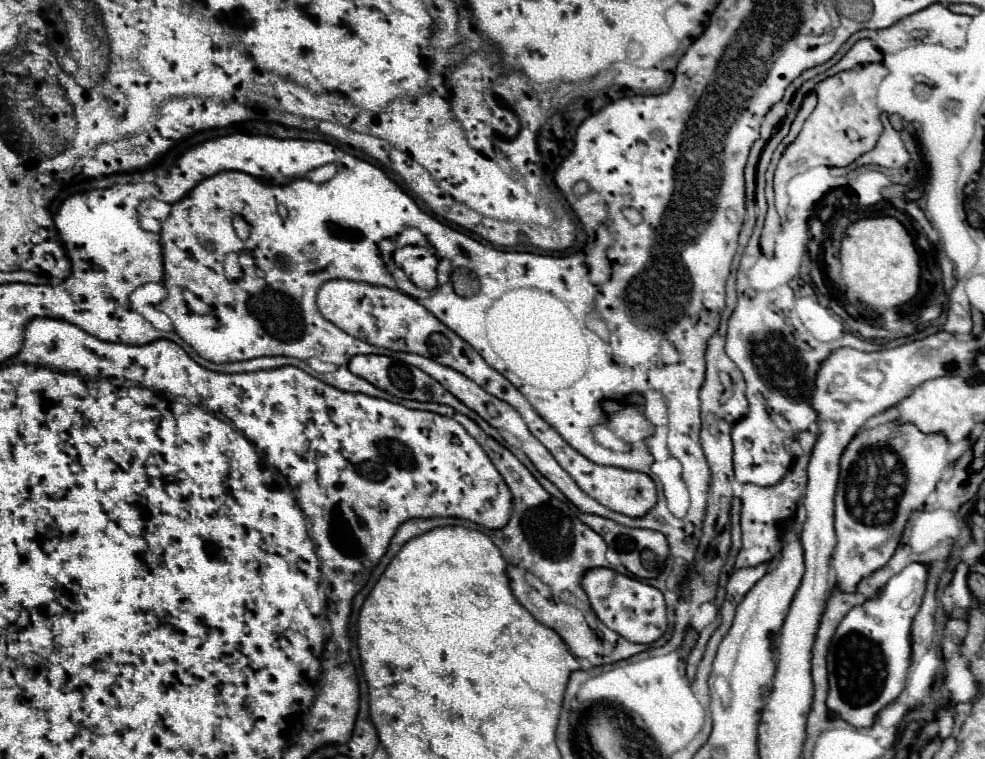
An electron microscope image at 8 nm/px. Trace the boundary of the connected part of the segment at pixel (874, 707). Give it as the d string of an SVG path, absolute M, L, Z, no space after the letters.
M910 563L880 587L878 595L848 611L840 621L828 653L828 711L854 727L872 727L880 709L904 689L910 667L910 627L928 581L924 563Z

